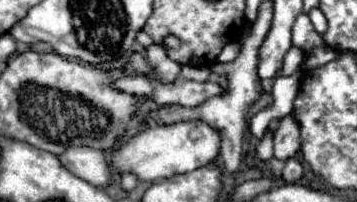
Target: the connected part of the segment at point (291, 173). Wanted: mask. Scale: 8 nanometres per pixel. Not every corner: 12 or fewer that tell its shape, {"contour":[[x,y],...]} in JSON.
{"contour":[[287,159],[281,173],[283,181],[295,183],[303,175],[297,159]]}

